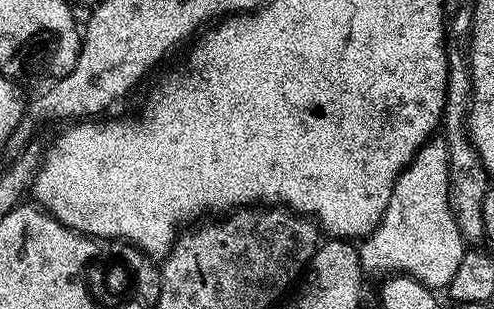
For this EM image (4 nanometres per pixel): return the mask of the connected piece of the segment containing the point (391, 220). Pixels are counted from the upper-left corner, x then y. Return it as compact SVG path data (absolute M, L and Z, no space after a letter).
M430 140L422 146L413 163L395 180L387 212L372 234L360 243L361 268L366 275L405 274L434 292L444 291L459 269L467 243L455 224L449 203L449 160L444 141Z

